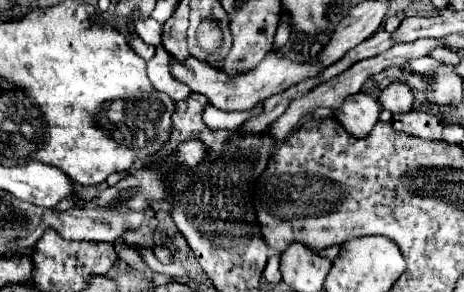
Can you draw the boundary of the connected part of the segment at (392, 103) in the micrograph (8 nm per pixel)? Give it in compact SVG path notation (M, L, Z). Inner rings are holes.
M392 82L388 84L378 98L380 106L390 110L392 114L396 112L410 112L414 108L414 94L408 84L404 82Z

